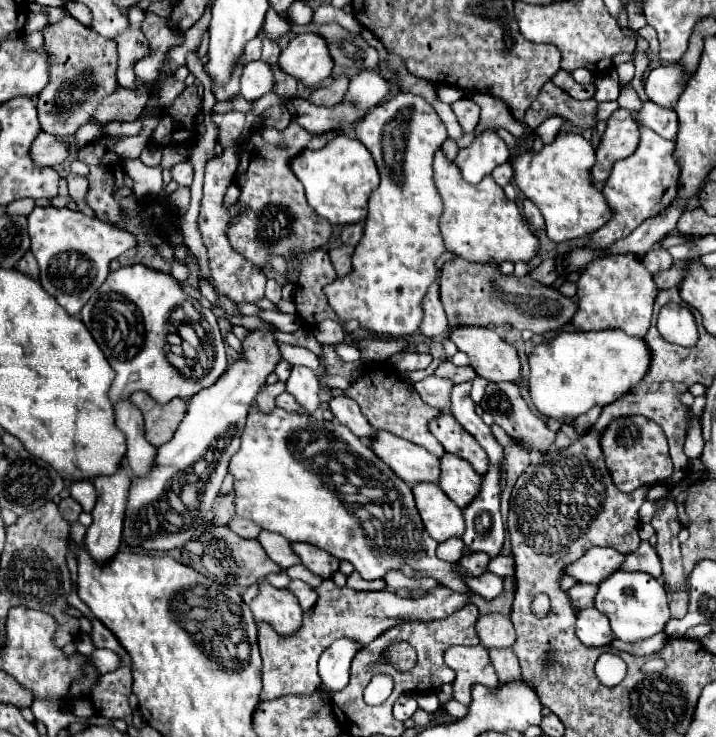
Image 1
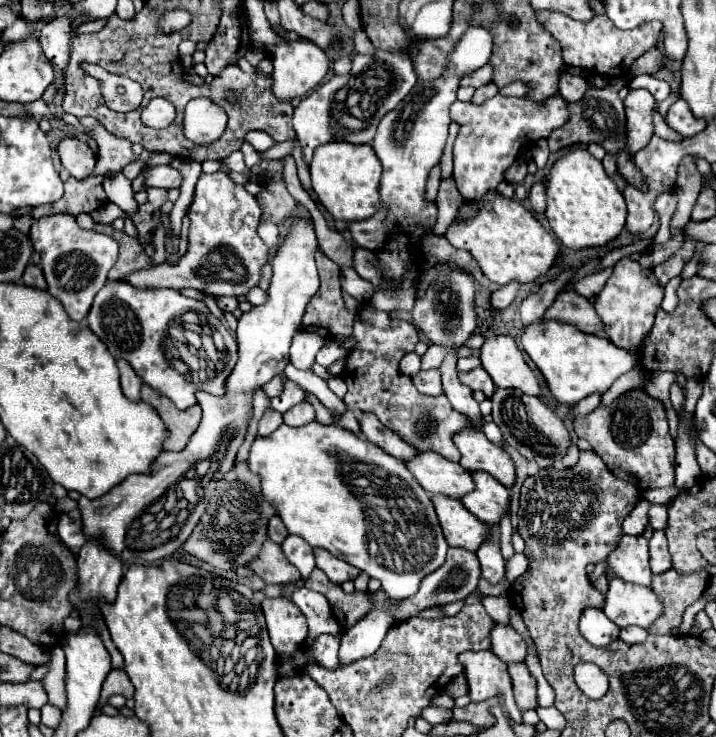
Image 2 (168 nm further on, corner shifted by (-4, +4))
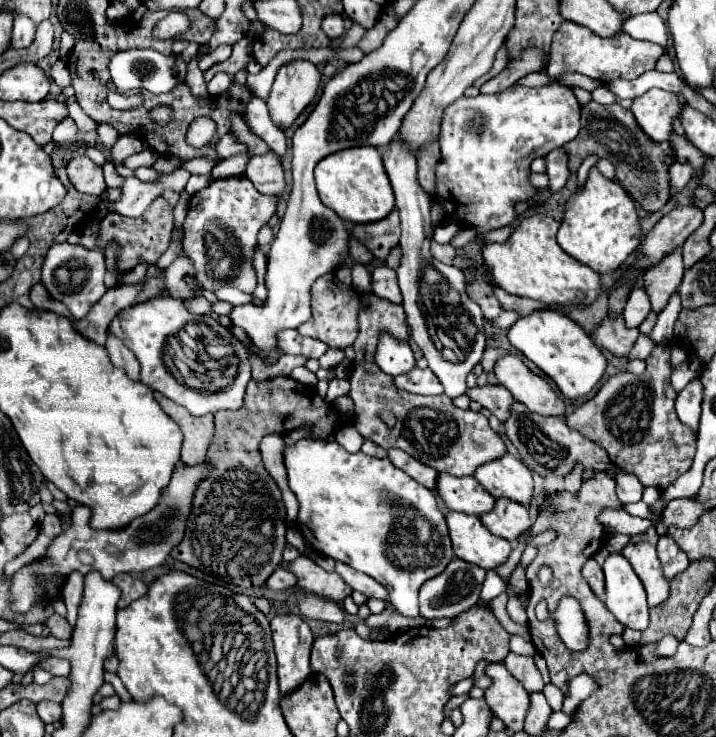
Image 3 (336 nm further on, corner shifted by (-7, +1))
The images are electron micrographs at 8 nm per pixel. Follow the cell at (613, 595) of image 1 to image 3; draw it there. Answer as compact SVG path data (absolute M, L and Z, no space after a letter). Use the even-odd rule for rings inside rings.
M610 554L602 566L606 574L606 608L614 614L614 618L634 630L644 630L650 622L650 608L646 604L646 590L636 576L634 568L628 560L624 560L622 554Z

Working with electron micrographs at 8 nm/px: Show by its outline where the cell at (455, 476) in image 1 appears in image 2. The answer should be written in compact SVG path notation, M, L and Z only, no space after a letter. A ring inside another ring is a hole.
M473 473L475 491L469 497L463 497L461 503L483 523L497 525L503 515L509 511L511 491L487 473Z

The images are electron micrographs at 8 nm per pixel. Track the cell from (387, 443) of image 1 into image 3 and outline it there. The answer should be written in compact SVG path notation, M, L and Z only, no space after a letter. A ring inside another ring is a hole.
M440 472L436 480L434 494L448 510L464 512L480 516L494 506L494 498L476 482L474 476L452 476L448 472Z

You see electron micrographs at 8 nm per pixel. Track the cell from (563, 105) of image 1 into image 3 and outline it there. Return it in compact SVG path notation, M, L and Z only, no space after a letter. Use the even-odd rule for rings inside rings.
M590 100L586 106L582 106L582 128L576 140L562 146L568 152L568 166L570 170L578 170L580 162L588 154L598 154L600 158L608 158L616 166L618 178L628 180L628 194L644 204L646 212L660 210L666 200L670 198L670 184L668 184L668 168L666 162L672 160L672 150L668 142L654 144L638 126L632 112L622 108L620 104L602 106L594 100Z

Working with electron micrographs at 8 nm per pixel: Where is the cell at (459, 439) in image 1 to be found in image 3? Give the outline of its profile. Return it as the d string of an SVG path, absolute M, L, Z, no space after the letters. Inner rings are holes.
M506 452L500 460L490 460L476 468L474 478L494 496L506 496L520 504L528 504L532 498L532 474L518 458Z

